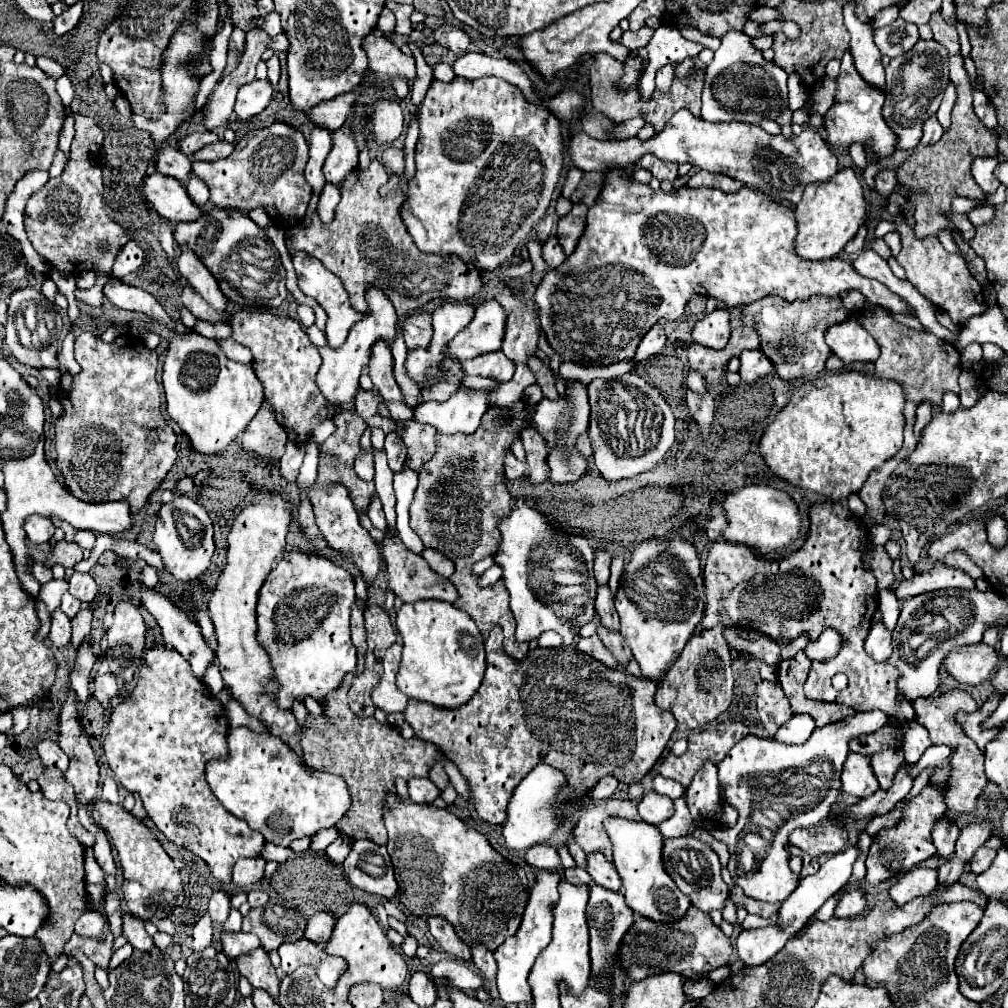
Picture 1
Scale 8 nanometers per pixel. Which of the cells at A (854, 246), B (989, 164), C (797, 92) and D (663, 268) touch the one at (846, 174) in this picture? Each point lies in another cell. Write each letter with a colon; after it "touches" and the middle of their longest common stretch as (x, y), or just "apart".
A: touches (852, 238)
B: apart
C: apart
D: touches (795, 247)

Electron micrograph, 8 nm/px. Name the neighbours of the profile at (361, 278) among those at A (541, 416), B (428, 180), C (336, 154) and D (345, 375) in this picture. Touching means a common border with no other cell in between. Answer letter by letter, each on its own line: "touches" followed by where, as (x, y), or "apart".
A: apart
B: touches (431, 253)
C: touches (346, 176)
D: touches (386, 295)

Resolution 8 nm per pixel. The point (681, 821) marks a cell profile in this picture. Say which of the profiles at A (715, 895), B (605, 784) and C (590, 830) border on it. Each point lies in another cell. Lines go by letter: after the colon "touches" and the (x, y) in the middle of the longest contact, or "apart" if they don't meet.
A: touches (676, 837)
B: apart
C: apart

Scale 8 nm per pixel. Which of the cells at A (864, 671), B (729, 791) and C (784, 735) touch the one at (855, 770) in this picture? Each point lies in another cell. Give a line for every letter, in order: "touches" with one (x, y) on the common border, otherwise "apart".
A: apart
B: touches (842, 770)
C: apart

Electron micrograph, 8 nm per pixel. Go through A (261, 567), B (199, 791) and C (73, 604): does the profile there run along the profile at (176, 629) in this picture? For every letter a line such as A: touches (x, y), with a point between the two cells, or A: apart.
A: touches (215, 655)
B: touches (188, 663)
C: apart

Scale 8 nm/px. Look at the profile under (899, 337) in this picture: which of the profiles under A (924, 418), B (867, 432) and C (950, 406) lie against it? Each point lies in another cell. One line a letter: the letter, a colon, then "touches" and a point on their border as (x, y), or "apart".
A: touches (923, 401)
B: touches (896, 381)
C: touches (944, 394)

